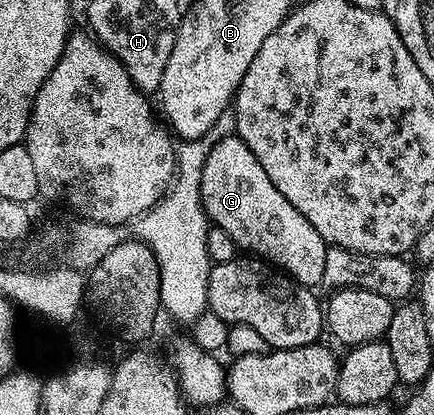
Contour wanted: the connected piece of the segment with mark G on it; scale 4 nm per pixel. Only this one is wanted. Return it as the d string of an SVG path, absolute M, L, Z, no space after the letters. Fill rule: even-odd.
M224 137L211 147L203 163L201 202L210 222L227 231L227 235L235 239L238 250L276 267L299 285L321 285L325 241L319 231L279 195L275 183L267 179L267 171L263 171L259 159L251 155L251 147L247 147L241 137Z

